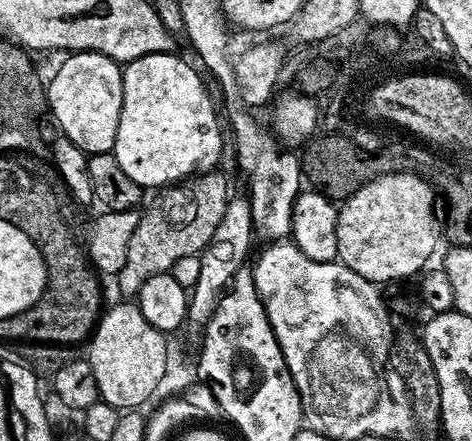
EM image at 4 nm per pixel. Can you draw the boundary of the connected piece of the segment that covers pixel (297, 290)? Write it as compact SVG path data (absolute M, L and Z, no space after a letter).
M273 242L261 252L261 257L257 260L257 265L251 268L253 281L257 287L259 298L265 307L267 318L271 322L271 330L281 347L281 353L285 359L287 370L298 388L301 385L301 368L303 368L303 358L305 350L323 334L325 328L331 328L339 322L363 322L363 316L369 314L369 318L375 318L375 312L379 316L391 316L386 301L381 300L378 285L371 283L367 278L355 274L346 264L334 261L316 261L307 258L301 249L297 248L293 242Z

